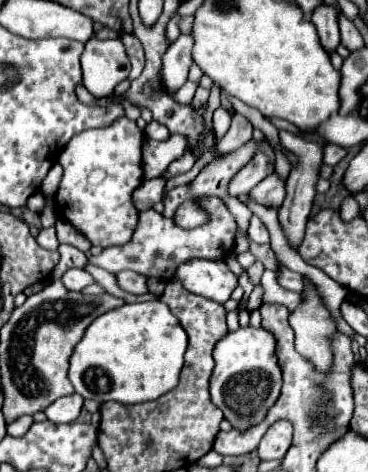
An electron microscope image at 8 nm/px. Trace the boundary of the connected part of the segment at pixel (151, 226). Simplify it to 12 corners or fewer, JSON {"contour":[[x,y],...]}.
{"contour":[[217,197],[203,227],[139,213],[129,243],[89,262],[169,281],[189,259],[231,253],[237,229]]}

